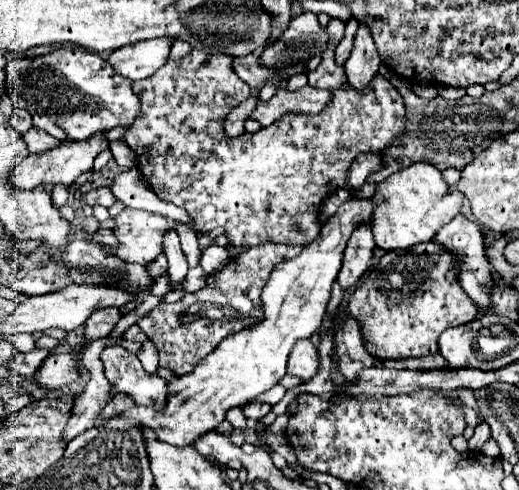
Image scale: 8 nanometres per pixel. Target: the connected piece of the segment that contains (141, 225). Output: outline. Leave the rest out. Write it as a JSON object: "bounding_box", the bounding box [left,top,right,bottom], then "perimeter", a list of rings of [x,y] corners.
{"bounding_box":[105,208,175,264],"perimeter":[[[123,208],[115,218],[113,236],[119,240],[119,246],[105,246],[109,254],[125,260],[147,264],[163,252],[163,234],[175,228],[175,220],[145,212]]]}

